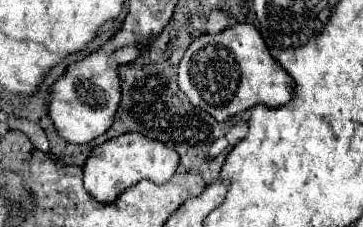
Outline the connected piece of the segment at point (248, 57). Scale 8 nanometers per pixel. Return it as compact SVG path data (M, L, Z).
M248 23L232 25L216 35L200 35L194 39L180 61L178 87L192 105L198 105L218 121L226 121L238 111L252 109L258 103L284 105L294 93L290 75L272 59L258 29Z

